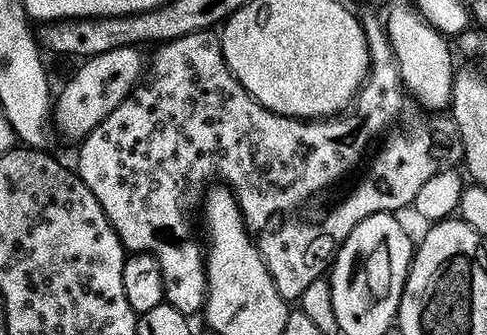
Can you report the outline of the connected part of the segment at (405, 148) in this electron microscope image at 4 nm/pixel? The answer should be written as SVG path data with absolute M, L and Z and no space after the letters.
M374 16L365 17L362 20L362 29L366 32L366 41L370 51L370 72L366 76L366 81L362 83L362 89L354 97L353 104L337 116L321 120L295 120L293 116L281 116L275 112L269 112L258 101L253 100L248 90L244 90L242 83L232 75L224 58L221 39L213 31L207 30L196 34L184 34L184 38L168 40L164 44L157 45L155 52L158 53L155 54L154 61L151 64L149 61L148 64L149 75L139 83L130 97L120 102L120 106L116 106L116 110L112 110L112 114L108 114L108 118L104 118L104 122L100 122L100 126L96 126L80 142L79 148L82 149L78 152L78 164L76 163L78 177L84 182L84 186L88 186L88 190L92 190L92 194L96 194L96 202L100 202L112 230L116 230L127 253L153 256L162 271L162 282L166 291L165 303L180 310L180 314L184 314L187 318L194 318L197 312L199 315L203 311L206 303L206 257L200 244L198 248L197 242L190 240L190 216L186 213L186 191L189 188L198 188L201 184L209 185L211 182L218 181L234 193L234 199L238 201L238 208L242 212L246 230L250 233L250 239L254 241L255 247L258 248L262 261L272 274L276 282L276 290L280 290L280 294L287 302L296 302L302 297L304 289L310 283L323 279L324 273L331 267L338 249L348 238L348 234L360 222L364 222L364 218L381 212L398 214L401 213L401 208L409 209L413 205L420 186L424 186L424 182L428 182L432 174L443 171L447 165L454 166L454 163L462 160L462 139L458 136L458 127L454 125L449 115L432 117L427 122L426 128L401 128L398 125L402 120L402 111L406 108L408 96L402 87L398 64L394 61L394 51L386 36L383 21L379 17L378 20Z

